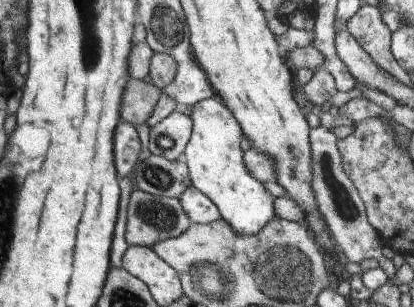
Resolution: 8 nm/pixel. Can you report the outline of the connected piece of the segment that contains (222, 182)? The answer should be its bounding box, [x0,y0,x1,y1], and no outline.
[182,96,280,236]

